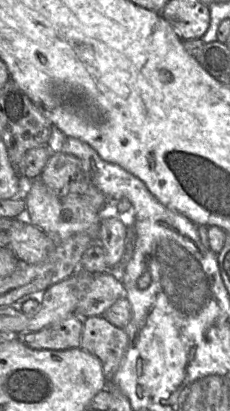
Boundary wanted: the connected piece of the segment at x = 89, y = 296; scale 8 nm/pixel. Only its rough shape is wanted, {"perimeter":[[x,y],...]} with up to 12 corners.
{"perimeter":[[111,273],[94,274],[75,310],[102,316],[124,298]]}

